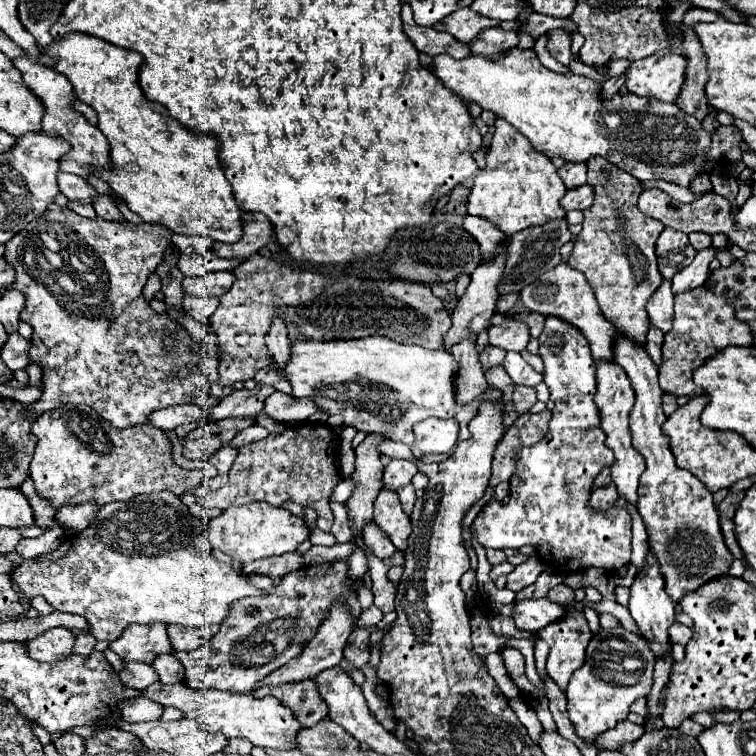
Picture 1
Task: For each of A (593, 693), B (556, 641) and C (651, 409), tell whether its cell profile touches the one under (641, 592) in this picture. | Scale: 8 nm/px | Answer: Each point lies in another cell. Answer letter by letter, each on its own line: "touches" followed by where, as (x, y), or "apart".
A: touches (649, 644)
B: apart
C: touches (663, 575)

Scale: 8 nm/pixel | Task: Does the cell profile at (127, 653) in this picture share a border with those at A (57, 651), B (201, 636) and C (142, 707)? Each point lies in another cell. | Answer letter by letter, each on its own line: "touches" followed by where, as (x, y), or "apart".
A: apart
B: touches (168, 638)
C: apart

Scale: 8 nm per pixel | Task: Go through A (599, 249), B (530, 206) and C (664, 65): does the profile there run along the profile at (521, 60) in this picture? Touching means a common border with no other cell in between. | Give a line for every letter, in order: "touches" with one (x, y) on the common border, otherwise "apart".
A: touches (615, 165)
B: touches (525, 137)
C: touches (652, 97)

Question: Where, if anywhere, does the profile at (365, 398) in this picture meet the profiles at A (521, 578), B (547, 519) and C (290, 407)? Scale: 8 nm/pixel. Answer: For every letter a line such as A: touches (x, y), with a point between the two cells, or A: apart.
A: apart
B: apart
C: touches (307, 397)

